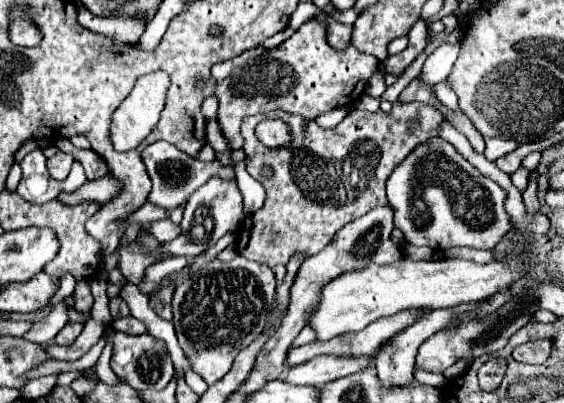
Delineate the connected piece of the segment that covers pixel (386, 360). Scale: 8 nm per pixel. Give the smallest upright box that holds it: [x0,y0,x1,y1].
[376,304,476,386]

